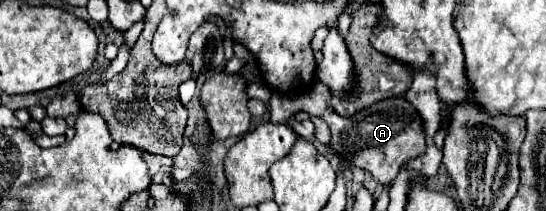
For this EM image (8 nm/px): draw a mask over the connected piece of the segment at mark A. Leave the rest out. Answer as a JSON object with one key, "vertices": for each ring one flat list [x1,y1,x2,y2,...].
{"vertices":[[316,84,316,90,310,96,278,96,274,98,272,104,272,112,274,110,306,110,312,116,318,116,322,120,326,120,326,124,330,126,330,144,328,148,336,154,336,156,344,156,344,160,348,160,352,166,358,166,366,172,372,174,372,178,378,184,390,184,398,170,412,158,420,156,426,148,424,142,424,132,422,132,422,120,418,116,418,112,414,110,412,104,408,104,408,100,400,98,386,98,380,100,352,116,338,116,332,108,330,108,330,98,328,98,328,90,322,90,324,84]]}

